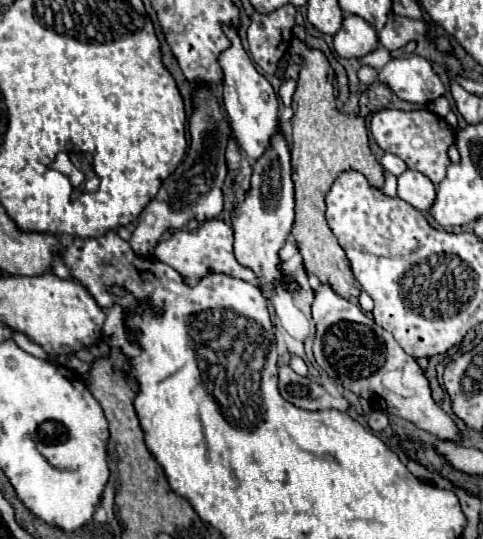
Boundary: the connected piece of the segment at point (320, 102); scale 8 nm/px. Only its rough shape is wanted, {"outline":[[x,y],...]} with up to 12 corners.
{"outline":[[296,36],[292,234],[304,266],[342,298],[360,284],[324,216],[334,178],[382,188],[362,114],[338,110],[336,76]]}

